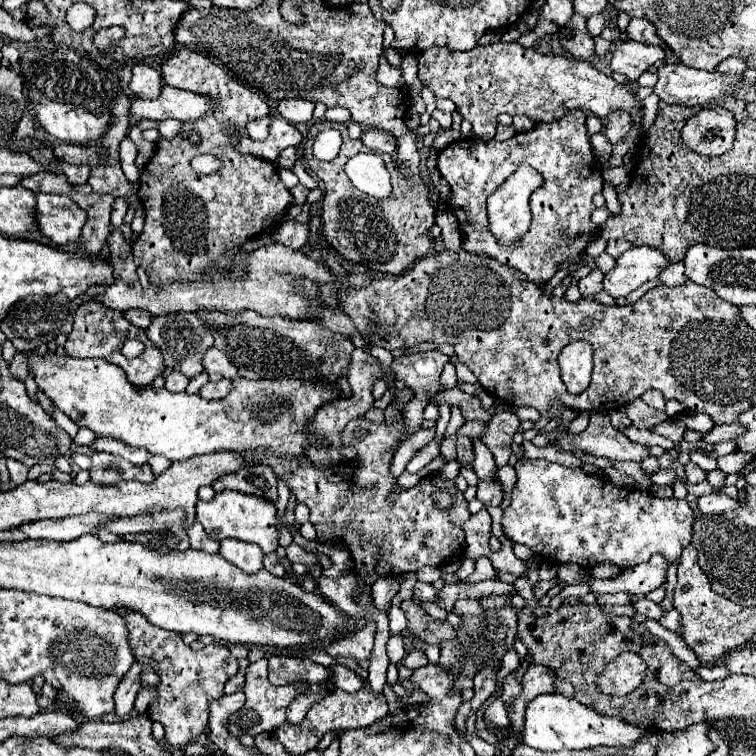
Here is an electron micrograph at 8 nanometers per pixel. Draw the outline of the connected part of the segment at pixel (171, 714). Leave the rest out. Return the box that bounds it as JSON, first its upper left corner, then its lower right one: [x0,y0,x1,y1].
[115,608,237,746]

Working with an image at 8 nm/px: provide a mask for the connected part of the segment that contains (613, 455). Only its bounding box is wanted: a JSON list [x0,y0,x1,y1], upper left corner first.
[555,412,649,462]

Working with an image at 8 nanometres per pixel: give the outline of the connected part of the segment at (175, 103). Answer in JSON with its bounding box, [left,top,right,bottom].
[131,84,215,122]

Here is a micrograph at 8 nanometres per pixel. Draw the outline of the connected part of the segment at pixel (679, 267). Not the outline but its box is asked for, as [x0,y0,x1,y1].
[659,262,687,286]

